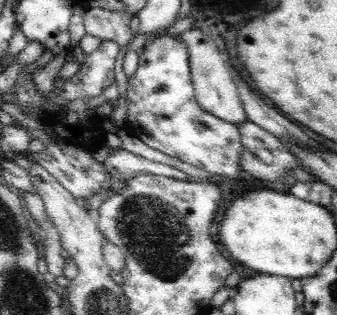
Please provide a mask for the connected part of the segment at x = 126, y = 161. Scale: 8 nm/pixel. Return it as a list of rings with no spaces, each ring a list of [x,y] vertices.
[[[121,148],[109,154],[103,160],[102,165],[105,167],[105,171],[111,175],[112,180],[128,181],[140,174],[155,174],[179,181],[187,181],[185,173],[171,166],[147,160]]]

